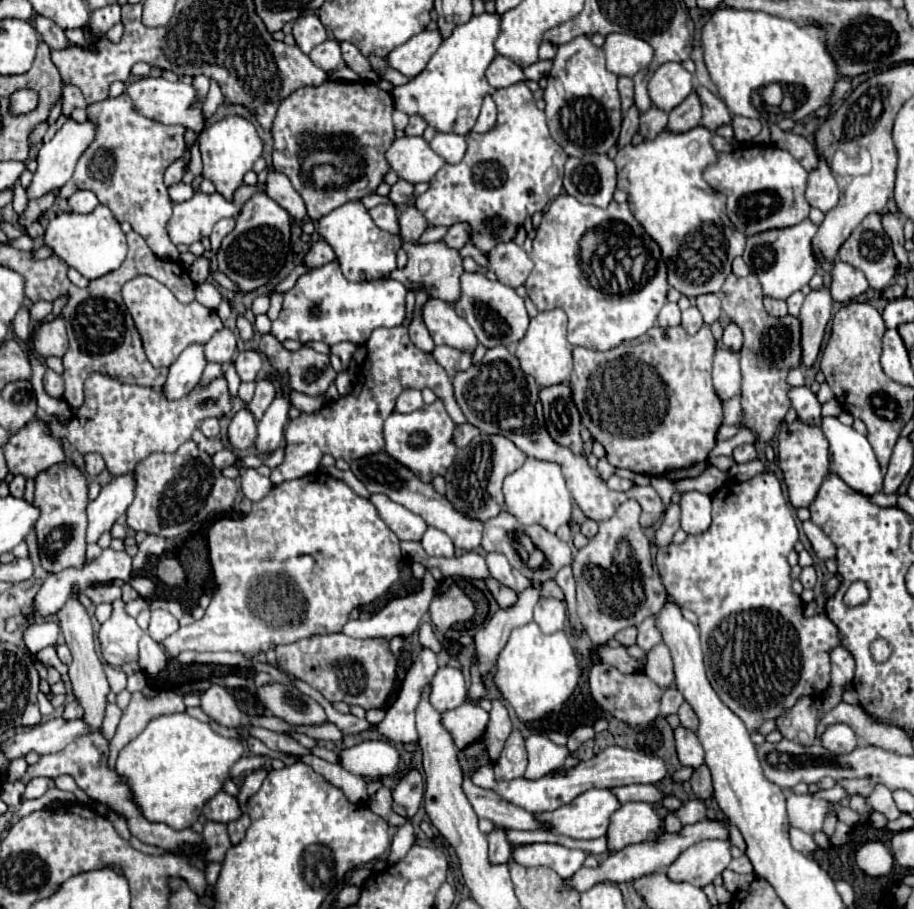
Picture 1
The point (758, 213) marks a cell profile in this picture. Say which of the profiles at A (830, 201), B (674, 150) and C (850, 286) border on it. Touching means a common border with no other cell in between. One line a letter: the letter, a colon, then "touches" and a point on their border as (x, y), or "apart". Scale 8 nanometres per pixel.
A: touches (804, 192)
B: touches (723, 196)
C: apart

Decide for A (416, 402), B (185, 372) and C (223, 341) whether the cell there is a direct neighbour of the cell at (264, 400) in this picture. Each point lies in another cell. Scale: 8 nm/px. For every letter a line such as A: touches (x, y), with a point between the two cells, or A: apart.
A: apart
B: apart
C: apart

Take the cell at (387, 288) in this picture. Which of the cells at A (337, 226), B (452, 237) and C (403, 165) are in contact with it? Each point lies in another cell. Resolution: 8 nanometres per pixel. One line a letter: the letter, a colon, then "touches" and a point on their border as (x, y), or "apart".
A: touches (356, 281)
B: apart
C: apart

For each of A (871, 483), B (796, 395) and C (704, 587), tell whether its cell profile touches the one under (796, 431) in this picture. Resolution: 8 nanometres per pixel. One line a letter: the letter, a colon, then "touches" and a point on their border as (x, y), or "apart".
A: touches (828, 448)
B: touches (807, 423)
C: touches (790, 503)

